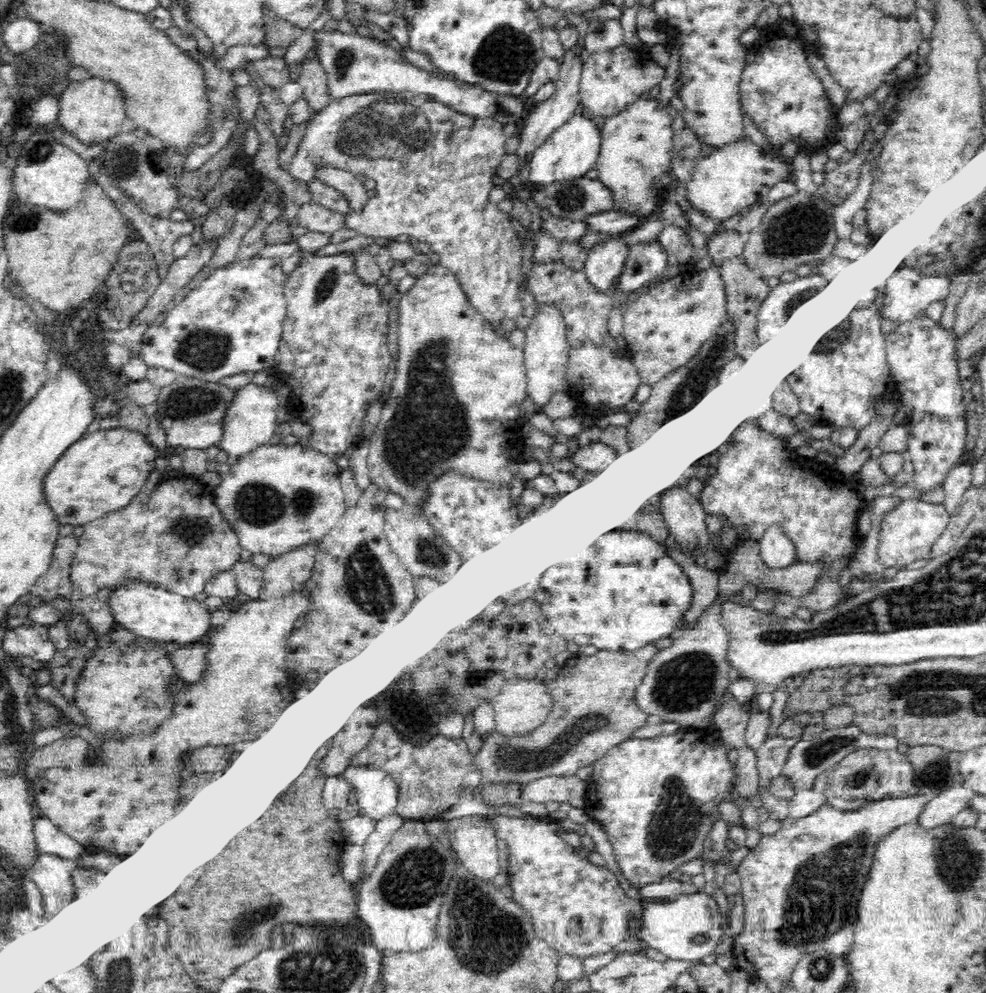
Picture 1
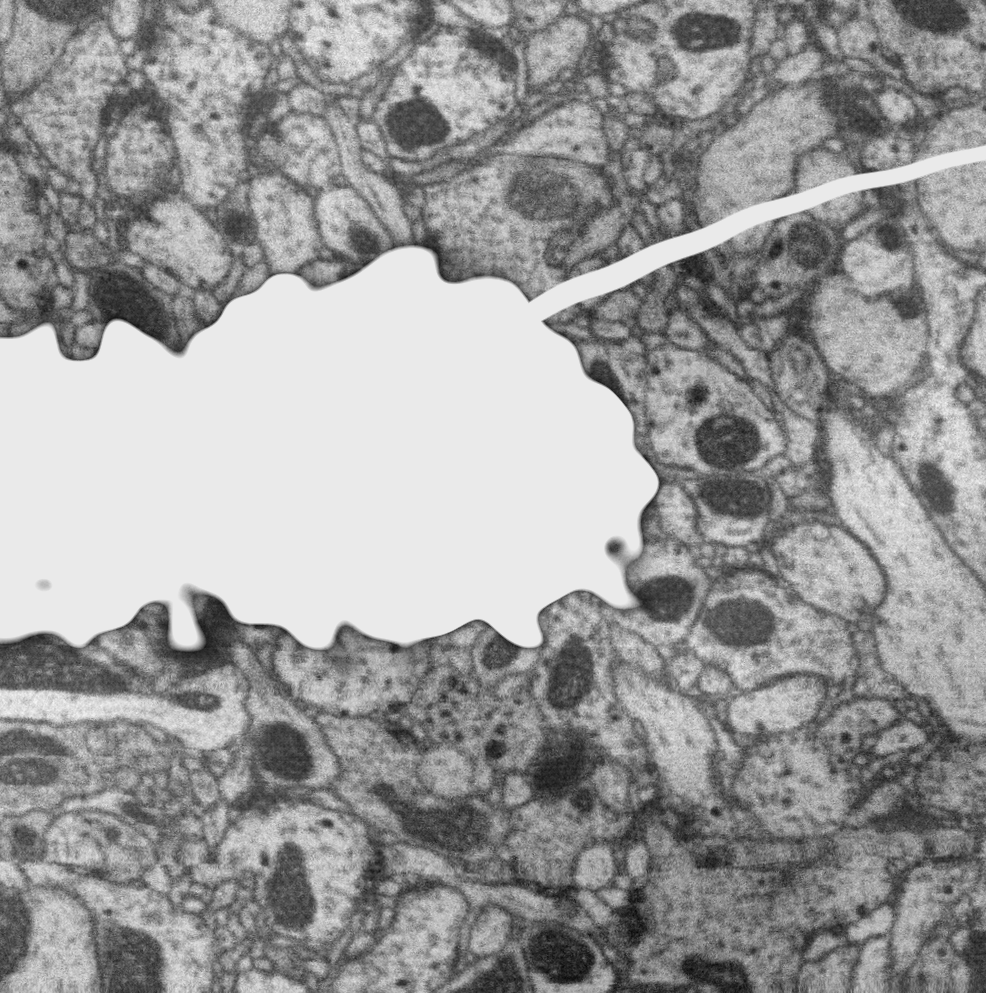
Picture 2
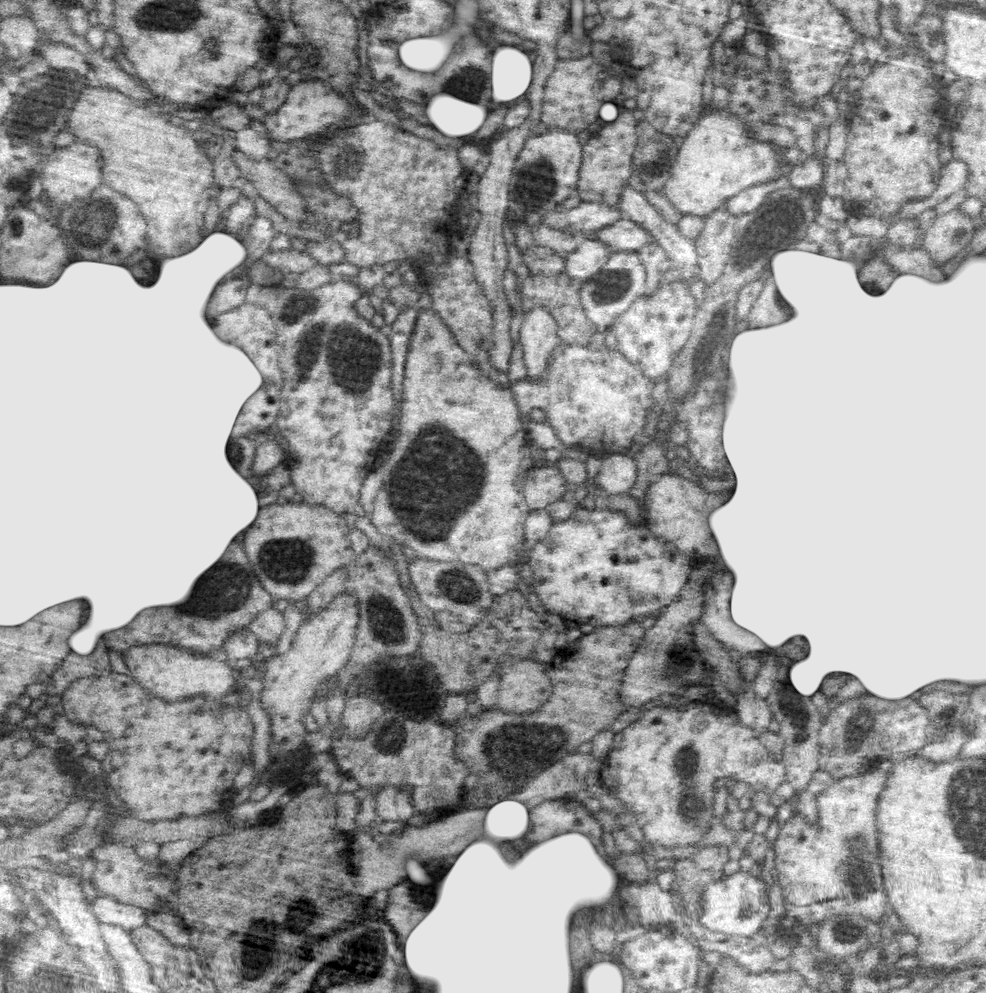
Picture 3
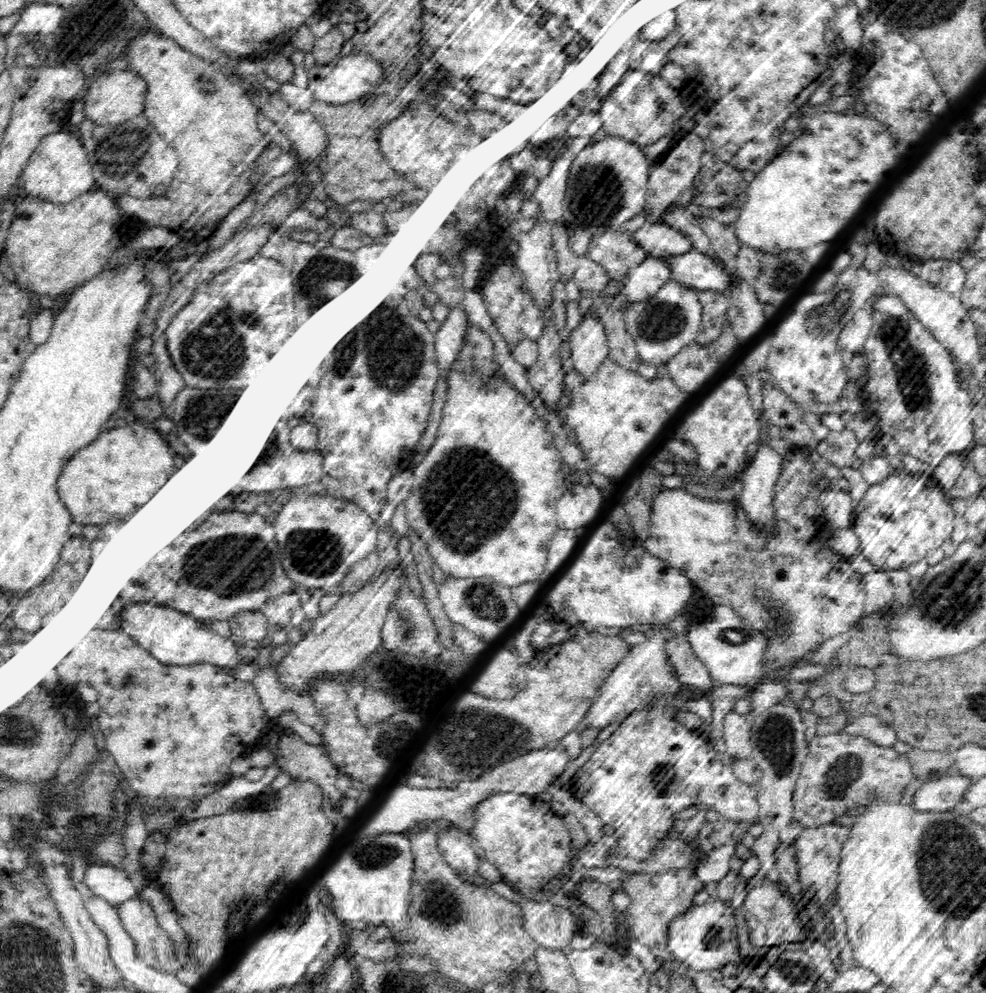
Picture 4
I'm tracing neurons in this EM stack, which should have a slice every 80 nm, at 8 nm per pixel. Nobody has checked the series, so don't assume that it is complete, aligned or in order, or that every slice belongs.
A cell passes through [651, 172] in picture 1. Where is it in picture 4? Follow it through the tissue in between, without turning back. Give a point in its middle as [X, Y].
[671, 180]

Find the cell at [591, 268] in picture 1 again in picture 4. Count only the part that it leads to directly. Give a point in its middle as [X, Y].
[641, 283]

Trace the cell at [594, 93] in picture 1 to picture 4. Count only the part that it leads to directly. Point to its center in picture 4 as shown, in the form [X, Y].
[645, 108]

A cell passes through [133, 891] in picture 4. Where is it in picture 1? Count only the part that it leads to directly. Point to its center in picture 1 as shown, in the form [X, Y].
[50, 841]

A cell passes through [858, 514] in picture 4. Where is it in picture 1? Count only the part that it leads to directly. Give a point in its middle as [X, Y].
[908, 533]

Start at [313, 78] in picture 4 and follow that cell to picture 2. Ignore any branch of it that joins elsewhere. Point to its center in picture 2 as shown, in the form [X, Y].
[574, 132]

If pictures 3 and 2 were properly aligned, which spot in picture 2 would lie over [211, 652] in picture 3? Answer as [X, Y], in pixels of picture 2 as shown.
[747, 685]

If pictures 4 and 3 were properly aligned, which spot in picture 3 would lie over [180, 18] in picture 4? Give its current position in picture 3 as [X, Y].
[131, 79]

